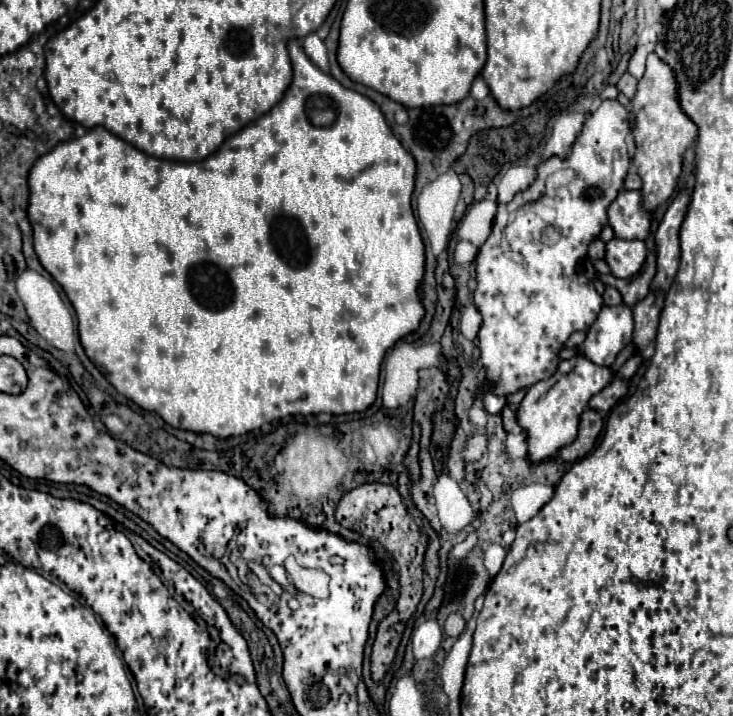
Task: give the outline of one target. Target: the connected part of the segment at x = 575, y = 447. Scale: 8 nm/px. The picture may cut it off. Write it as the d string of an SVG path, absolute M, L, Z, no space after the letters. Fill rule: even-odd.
M593 408L585 410L583 418L581 418L581 424L579 424L579 434L577 434L575 442L561 448L561 458L567 460L567 462L583 458L595 446L601 430L603 430L601 414Z

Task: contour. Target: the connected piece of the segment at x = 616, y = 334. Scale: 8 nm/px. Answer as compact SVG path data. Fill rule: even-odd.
M619 304L613 308L603 308L589 328L585 342L579 346L583 354L599 364L611 366L615 356L631 342L633 338L633 312L627 304Z

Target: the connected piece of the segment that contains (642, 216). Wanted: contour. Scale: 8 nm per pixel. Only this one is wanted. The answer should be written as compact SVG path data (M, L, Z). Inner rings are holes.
M621 190L609 206L609 226L617 238L645 240L651 230L651 216L643 206L639 190Z

